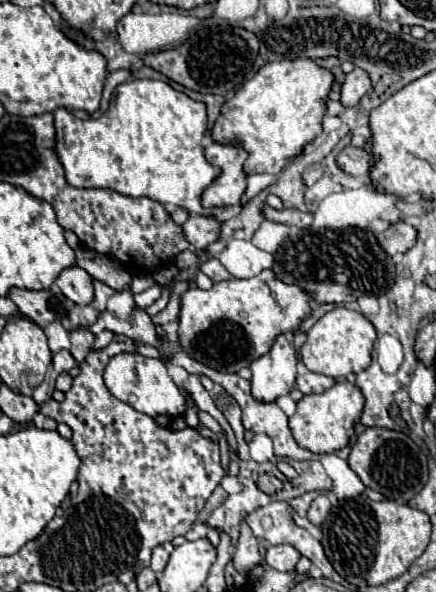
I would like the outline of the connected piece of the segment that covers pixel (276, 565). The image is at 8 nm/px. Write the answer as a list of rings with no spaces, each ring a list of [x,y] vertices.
[[[275,545],[267,549],[265,563],[277,571],[291,571],[299,561],[299,551],[291,545]]]

